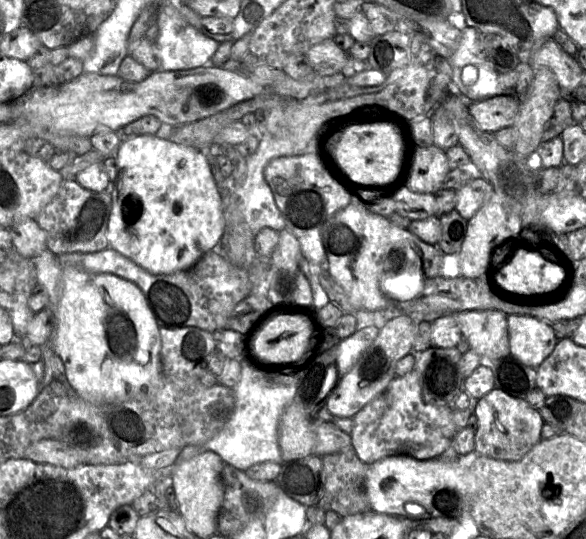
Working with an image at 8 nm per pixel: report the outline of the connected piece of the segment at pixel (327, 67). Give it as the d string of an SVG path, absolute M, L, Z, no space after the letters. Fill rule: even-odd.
M327 39L311 47L306 53L315 73L332 76L341 73L350 57L333 39Z

